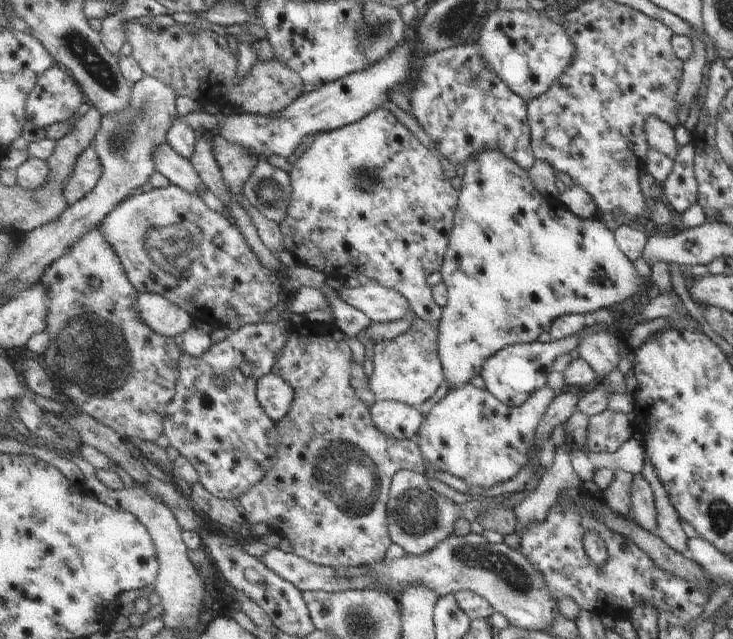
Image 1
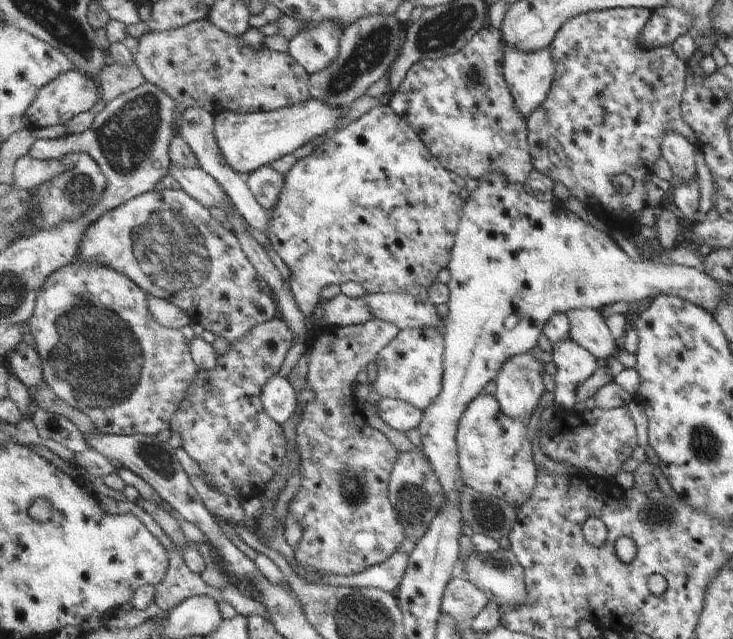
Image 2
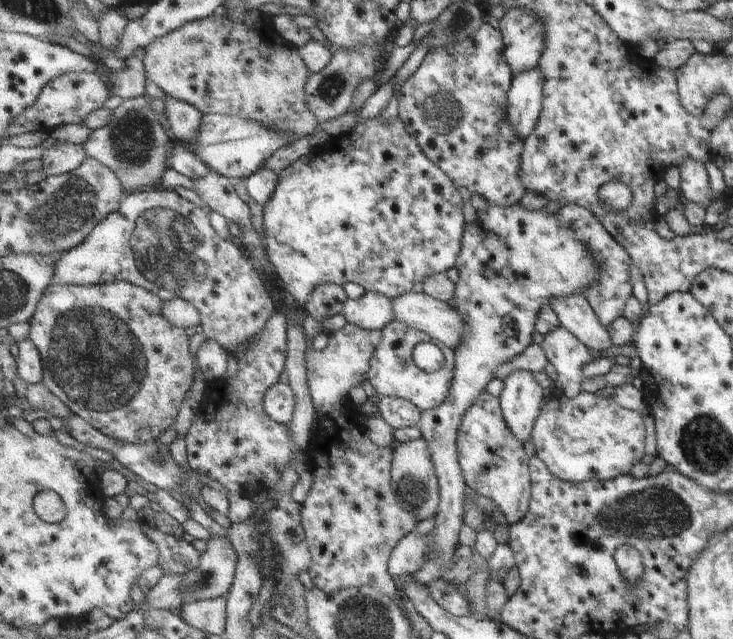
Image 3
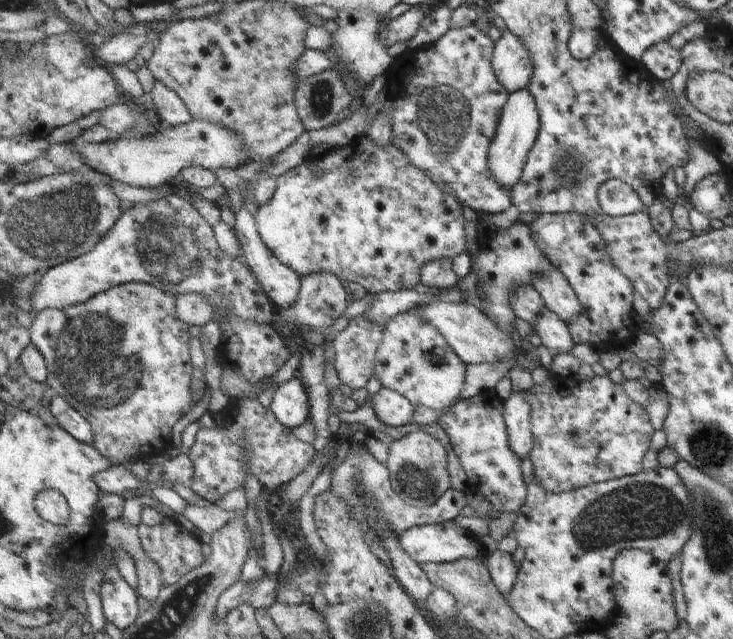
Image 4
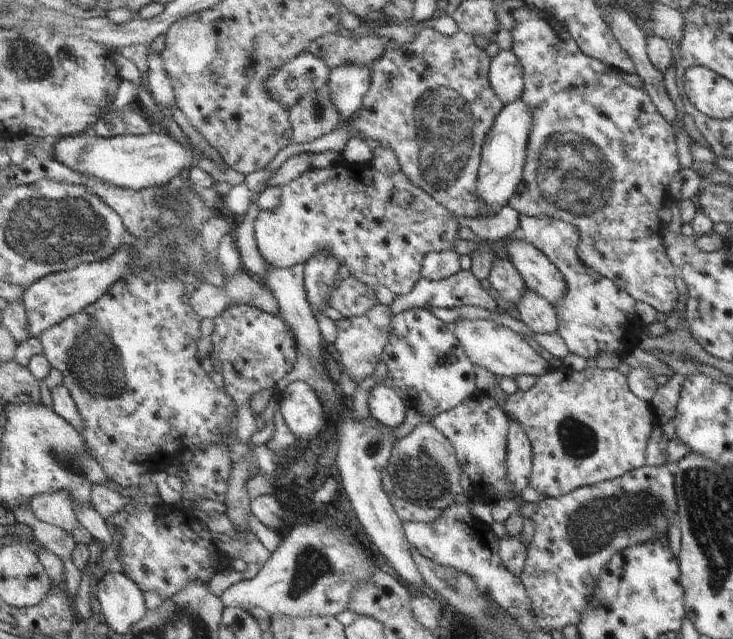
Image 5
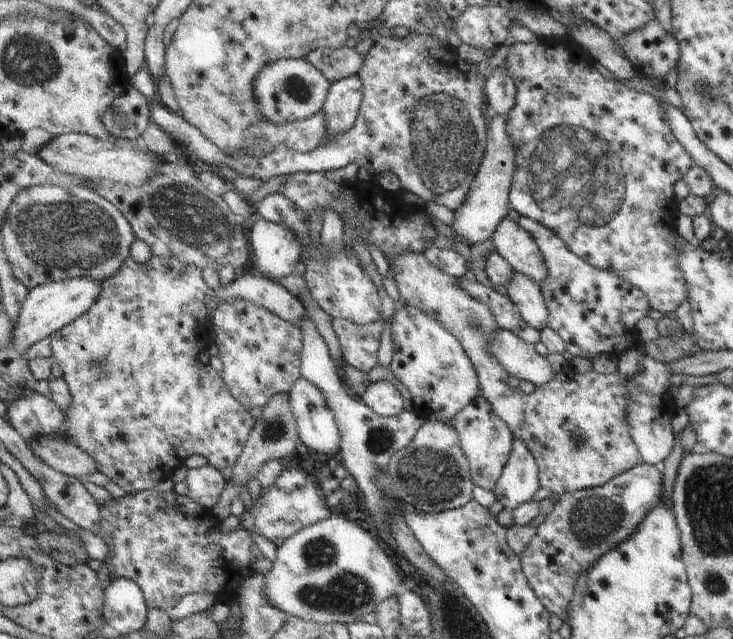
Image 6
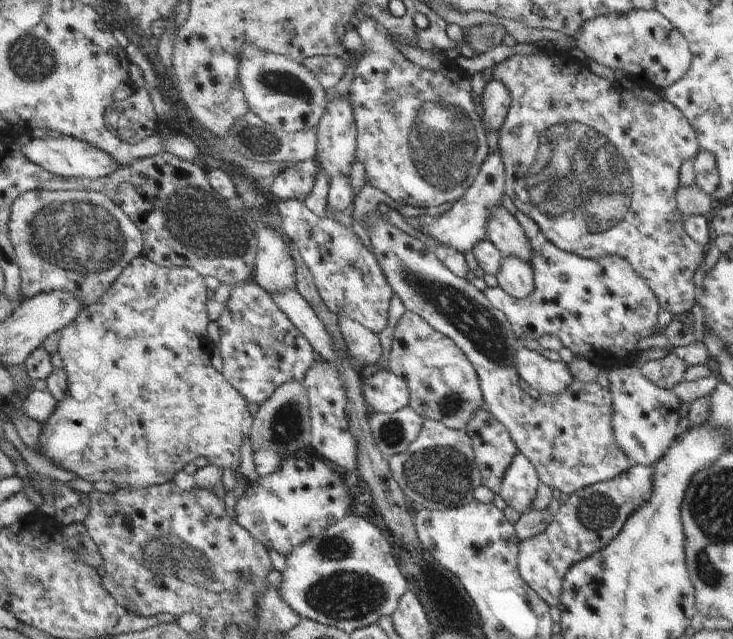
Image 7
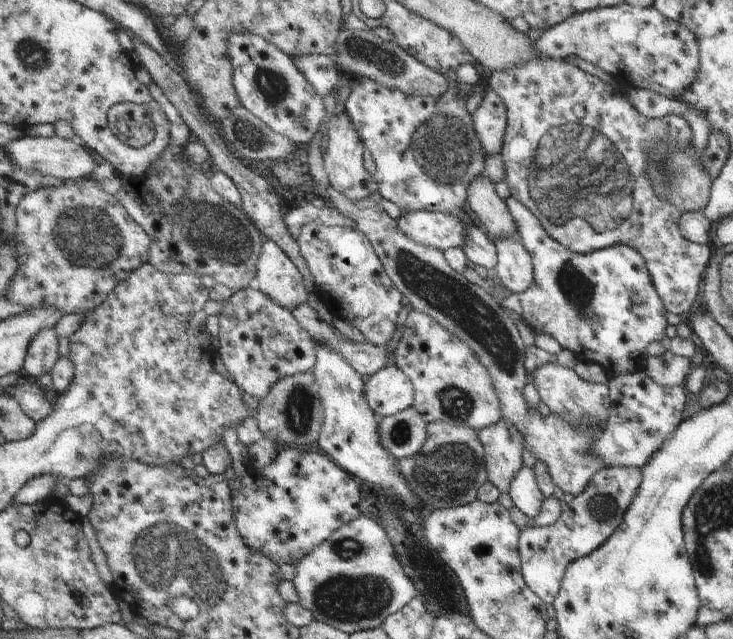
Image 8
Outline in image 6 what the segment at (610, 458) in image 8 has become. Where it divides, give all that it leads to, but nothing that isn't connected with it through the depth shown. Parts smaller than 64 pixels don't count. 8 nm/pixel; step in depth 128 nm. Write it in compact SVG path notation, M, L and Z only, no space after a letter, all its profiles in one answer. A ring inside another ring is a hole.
M632 376L628 378L628 391L630 392L630 414L628 419L631 426L631 437L638 445L644 463L660 466L673 448L674 434L670 423L674 414L673 400L666 395L649 395L638 390Z

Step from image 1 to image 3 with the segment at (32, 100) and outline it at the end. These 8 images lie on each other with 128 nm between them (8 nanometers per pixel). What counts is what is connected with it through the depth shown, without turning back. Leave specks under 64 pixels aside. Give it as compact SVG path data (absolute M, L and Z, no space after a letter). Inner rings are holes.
M71 72L61 74L57 78L53 78L41 94L37 104L27 108L23 115L20 115L11 124L11 136L23 136L23 132L39 132L51 134L55 132L59 126L65 124L81 125L89 114L93 114L97 109L105 106L107 99L113 95L110 84L103 77L97 76L94 72Z

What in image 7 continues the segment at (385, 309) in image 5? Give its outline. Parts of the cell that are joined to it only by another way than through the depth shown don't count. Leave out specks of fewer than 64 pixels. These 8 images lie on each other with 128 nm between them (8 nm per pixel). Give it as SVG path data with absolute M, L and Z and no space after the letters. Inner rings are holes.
M347 317L340 318L338 323L348 352L361 366L371 366L381 360L383 346L376 332Z

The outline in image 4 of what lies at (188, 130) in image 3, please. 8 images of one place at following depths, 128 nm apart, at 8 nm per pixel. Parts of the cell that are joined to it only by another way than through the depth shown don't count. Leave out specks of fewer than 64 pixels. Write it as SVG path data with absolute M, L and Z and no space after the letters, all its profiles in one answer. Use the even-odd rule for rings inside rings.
M151 79L149 93L157 110L156 117L168 123L171 127L189 124L194 121L187 103L163 81Z

